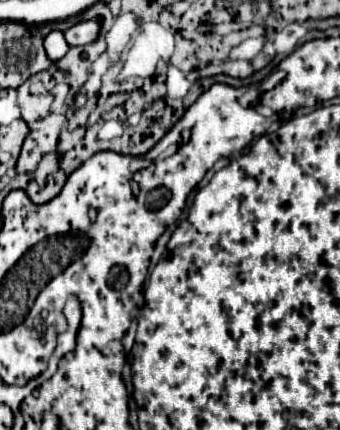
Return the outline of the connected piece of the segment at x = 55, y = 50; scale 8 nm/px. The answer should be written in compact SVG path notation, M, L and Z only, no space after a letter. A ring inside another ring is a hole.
M52 30L46 38L44 38L44 48L46 48L46 54L52 58L52 60L60 60L68 50L68 42L64 40L64 34L58 32L58 30Z

